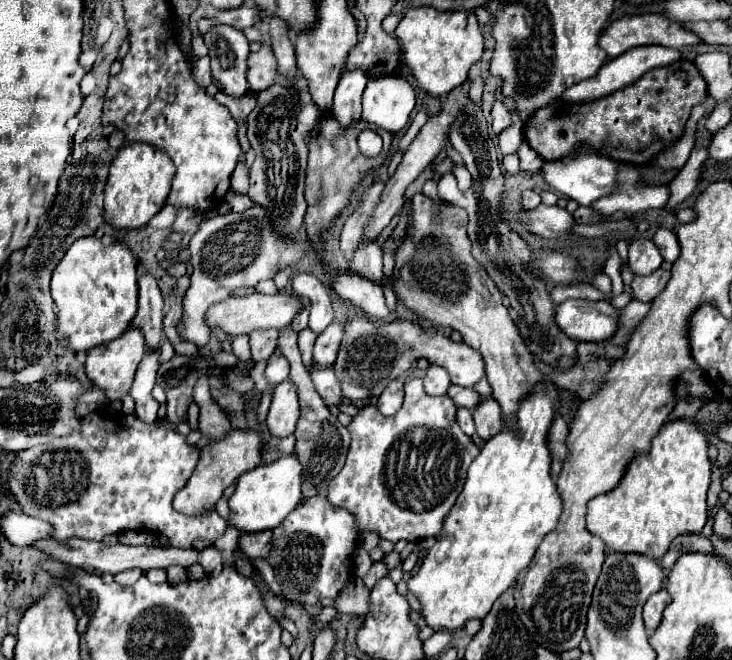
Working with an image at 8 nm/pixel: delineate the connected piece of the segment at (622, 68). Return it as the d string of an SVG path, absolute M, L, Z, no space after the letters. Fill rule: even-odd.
M638 46L636 50L628 50L628 54L622 54L620 58L612 58L608 60L598 76L586 80L586 82L580 82L580 84L574 84L572 88L568 88L564 94L562 94L562 100L566 102L586 102L586 100L594 100L594 98L602 98L602 96L608 96L632 82L636 82L642 74L646 74L648 70L654 70L654 68L660 68L660 66L668 66L676 60L680 60L682 52L680 50L672 50L672 48L664 48L664 46Z

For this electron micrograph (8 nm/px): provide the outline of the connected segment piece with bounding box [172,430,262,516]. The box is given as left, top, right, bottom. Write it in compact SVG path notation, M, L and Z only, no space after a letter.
M232 430L228 434L228 438L220 440L220 442L210 442L208 446L204 446L200 452L200 462L194 470L194 474L190 476L188 484L176 492L174 496L174 506L176 510L180 510L182 514L188 516L200 516L206 514L214 508L214 504L222 498L222 492L236 482L236 478L256 466L260 466L260 436L252 430L242 432L242 430Z

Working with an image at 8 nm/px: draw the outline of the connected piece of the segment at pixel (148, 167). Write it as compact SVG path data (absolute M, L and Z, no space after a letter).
M126 144L110 164L110 176L104 190L104 220L116 230L136 230L146 226L166 204L172 178L174 164L164 152L148 144Z

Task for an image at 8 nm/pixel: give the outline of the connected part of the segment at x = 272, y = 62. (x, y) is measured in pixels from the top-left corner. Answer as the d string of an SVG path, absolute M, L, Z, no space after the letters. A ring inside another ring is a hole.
M262 44L262 48L258 52L250 52L248 56L248 84L252 92L260 92L266 90L268 86L274 84L278 72L276 72L276 58L272 54L272 48Z

